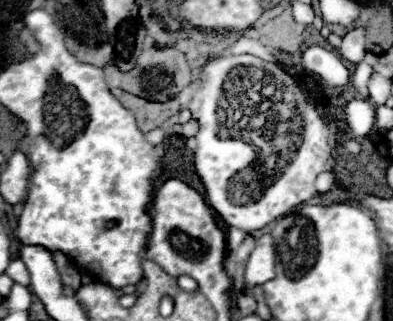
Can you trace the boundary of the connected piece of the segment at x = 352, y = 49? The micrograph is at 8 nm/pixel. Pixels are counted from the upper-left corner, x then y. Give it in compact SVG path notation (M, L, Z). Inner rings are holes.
M354 27L352 31L348 31L342 37L342 45L340 45L338 51L350 63L360 63L364 59L364 53L366 53L366 47L364 47L364 31L360 27Z

